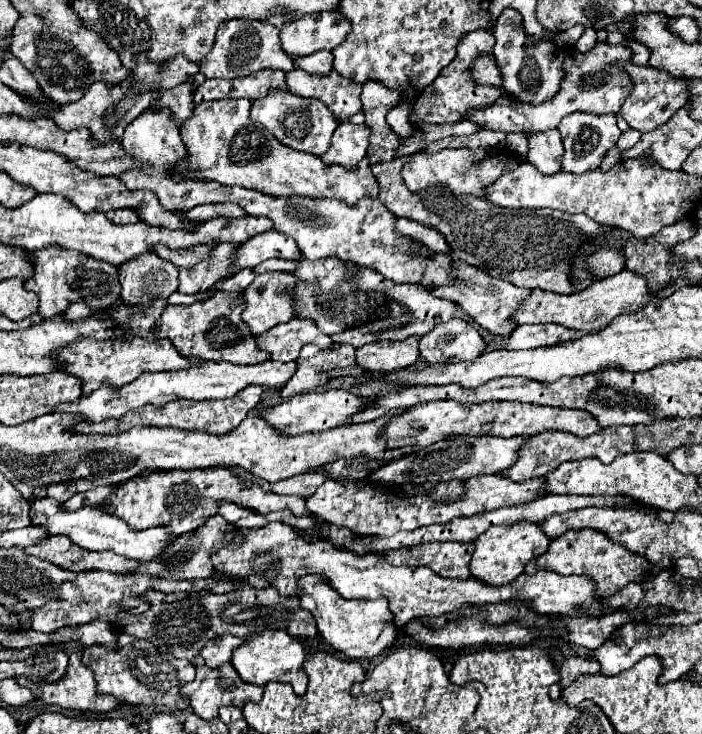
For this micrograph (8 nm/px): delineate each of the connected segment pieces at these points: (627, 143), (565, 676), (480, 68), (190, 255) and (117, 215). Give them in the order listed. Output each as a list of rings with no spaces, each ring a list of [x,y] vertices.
[[[630,128],[621,134],[616,145],[619,149],[626,150],[634,146],[640,140],[641,135],[641,132],[638,130]]]
[[[570,656],[568,660],[564,660],[564,664],[560,668],[560,678],[562,678],[560,686],[564,688],[578,674],[596,674],[596,672],[600,672],[598,660],[594,660],[594,658],[582,658],[582,656]]]
[[[482,56],[474,62],[474,68],[472,68],[472,76],[478,84],[492,84],[492,86],[498,86],[500,88],[500,72],[496,68],[496,62],[492,56]]]
[[[214,246],[210,248],[190,248],[190,250],[170,250],[170,248],[154,248],[154,252],[158,256],[162,256],[164,260],[170,260],[174,266],[190,266],[196,264],[198,260],[202,260],[202,256],[208,256],[212,252]]]
[[[118,208],[118,210],[110,210],[106,214],[106,218],[114,224],[134,224],[134,222],[140,222],[140,214],[136,208]]]

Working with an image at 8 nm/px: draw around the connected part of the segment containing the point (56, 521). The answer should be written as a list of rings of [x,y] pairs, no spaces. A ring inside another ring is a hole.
[[[36,500],[30,508],[32,524],[42,524],[48,528],[50,534],[68,534],[74,544],[88,548],[88,550],[114,550],[126,558],[134,560],[152,560],[158,552],[164,550],[168,542],[174,540],[164,528],[146,528],[142,532],[134,532],[122,524],[122,520],[102,512],[100,508],[80,508],[76,512],[60,510],[56,500]]]

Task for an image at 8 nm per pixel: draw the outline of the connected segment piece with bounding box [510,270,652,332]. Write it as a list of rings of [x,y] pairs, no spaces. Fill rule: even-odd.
[[[622,270],[614,276],[602,278],[588,288],[574,292],[574,294],[554,294],[554,292],[544,292],[540,288],[530,290],[530,296],[520,304],[520,308],[510,316],[512,324],[546,324],[546,322],[556,322],[566,328],[574,330],[584,330],[584,332],[594,332],[598,328],[604,328],[610,324],[614,316],[620,316],[622,312],[636,312],[650,300],[652,294],[646,288],[646,282],[640,280],[638,274]]]

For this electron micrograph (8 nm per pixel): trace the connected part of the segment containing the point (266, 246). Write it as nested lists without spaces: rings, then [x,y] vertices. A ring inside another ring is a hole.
[[[268,230],[262,232],[254,238],[250,238],[246,244],[238,246],[232,264],[228,268],[228,276],[236,274],[242,268],[256,268],[260,262],[268,260],[268,258],[288,258],[288,260],[296,260],[302,254],[298,252],[298,246],[294,244],[292,238],[288,238],[286,234],[280,234],[276,230]]]

